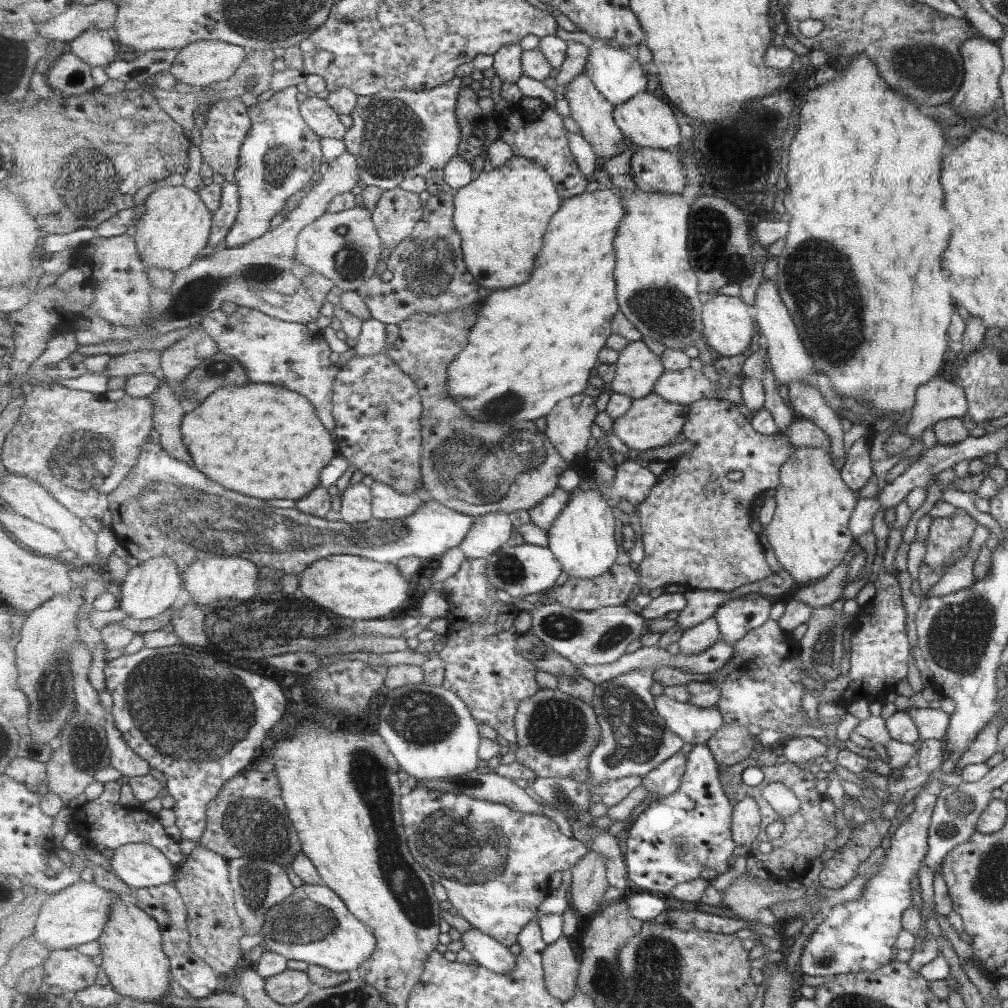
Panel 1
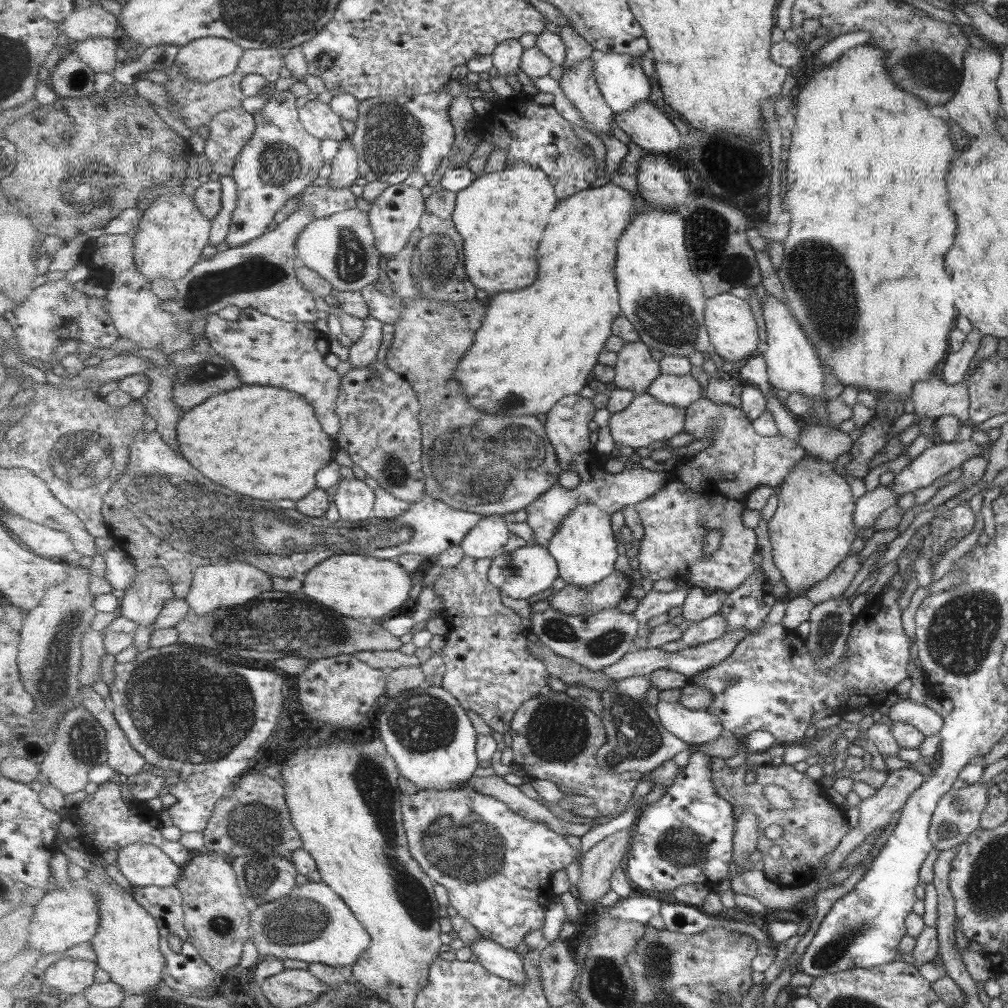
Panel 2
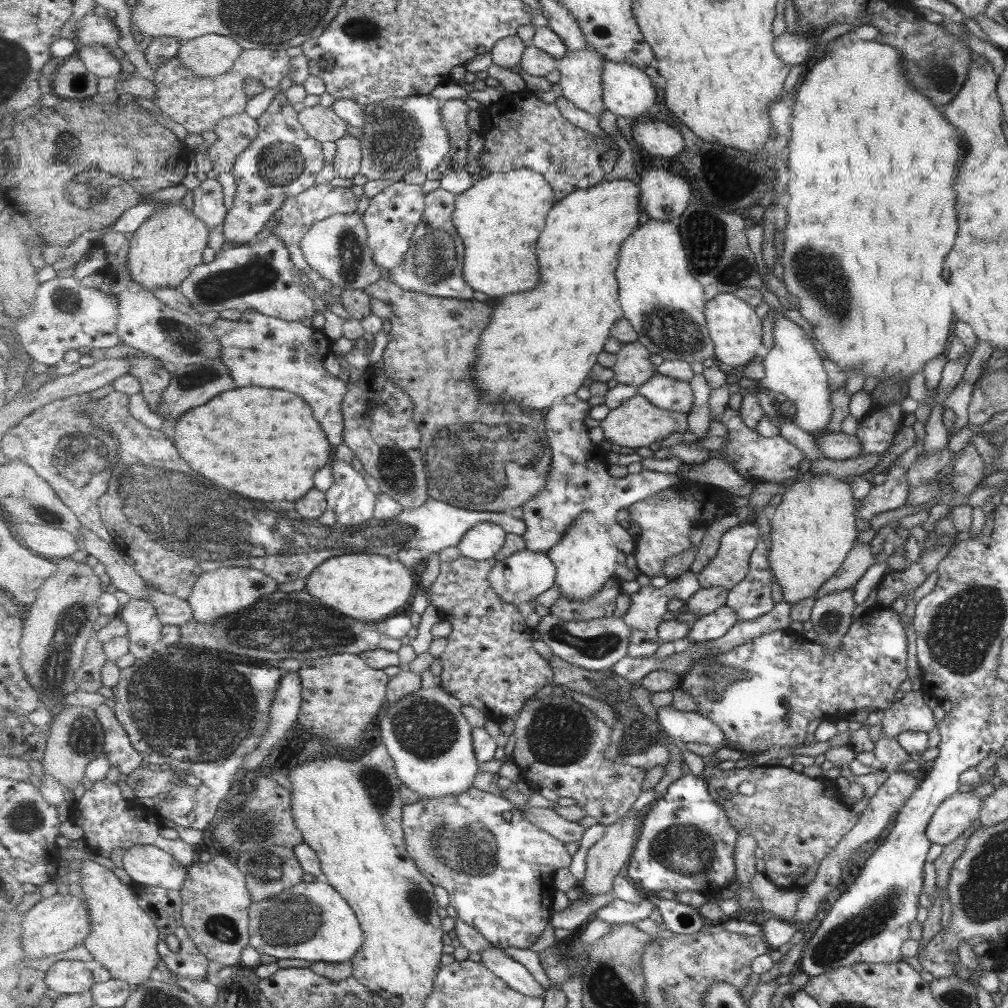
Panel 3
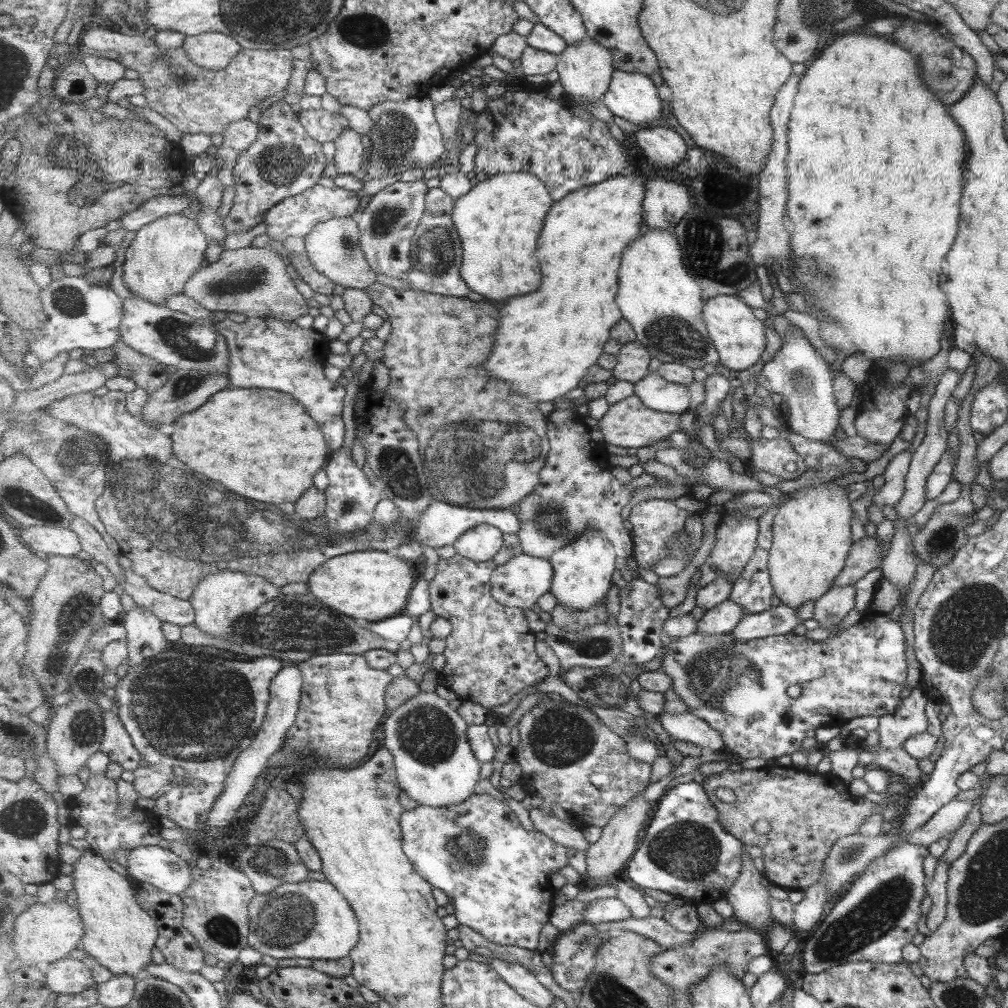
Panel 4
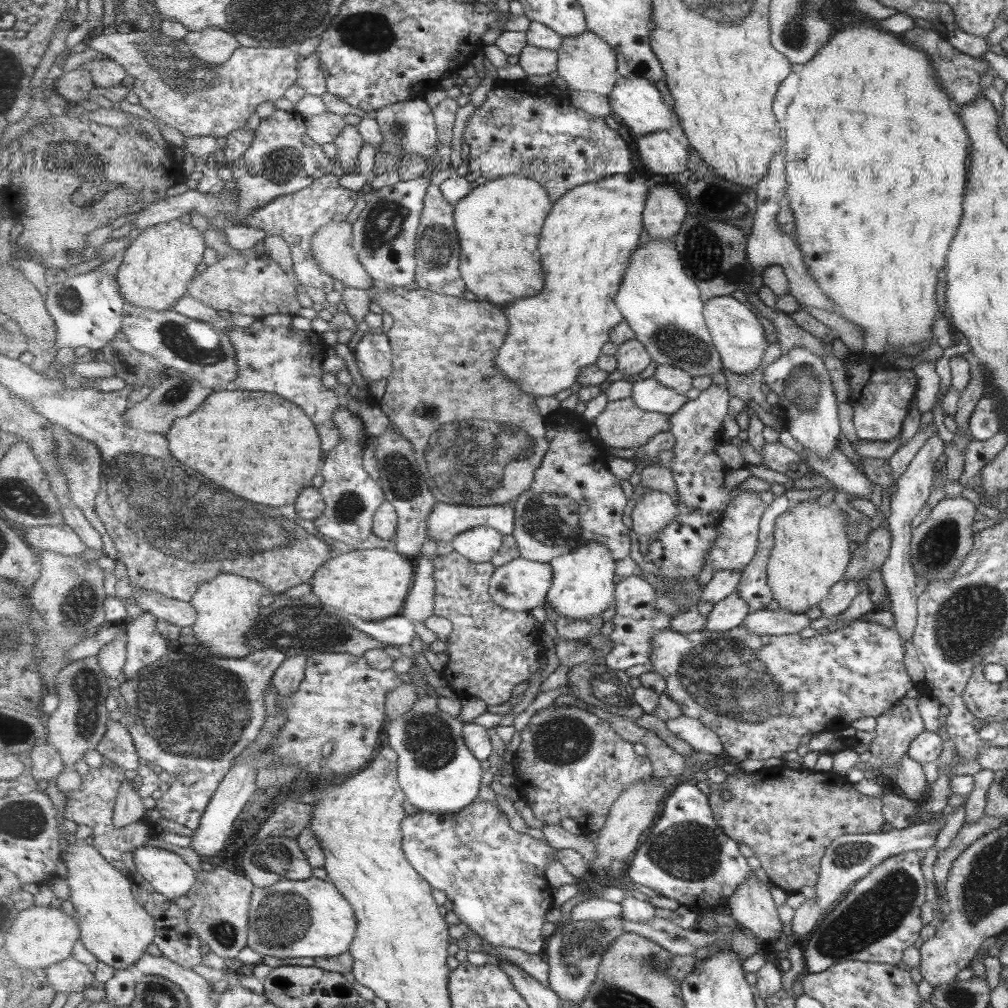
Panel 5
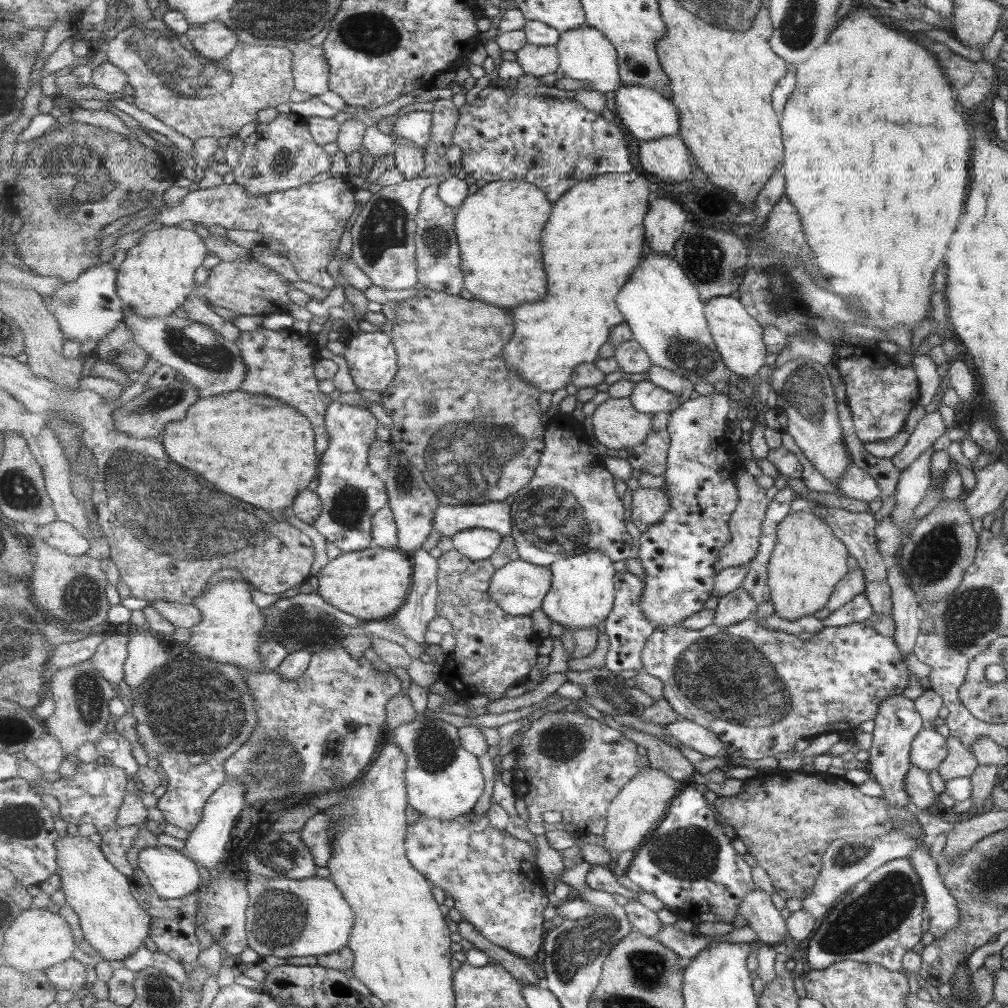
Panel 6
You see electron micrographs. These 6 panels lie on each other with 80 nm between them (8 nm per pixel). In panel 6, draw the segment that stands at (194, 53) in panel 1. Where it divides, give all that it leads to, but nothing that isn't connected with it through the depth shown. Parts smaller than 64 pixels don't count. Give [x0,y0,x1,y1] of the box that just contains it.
[187,21,240,59]

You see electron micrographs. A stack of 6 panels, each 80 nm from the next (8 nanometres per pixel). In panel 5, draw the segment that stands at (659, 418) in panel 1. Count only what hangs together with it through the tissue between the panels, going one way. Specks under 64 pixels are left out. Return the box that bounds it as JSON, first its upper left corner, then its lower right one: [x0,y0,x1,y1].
[593,396,672,448]

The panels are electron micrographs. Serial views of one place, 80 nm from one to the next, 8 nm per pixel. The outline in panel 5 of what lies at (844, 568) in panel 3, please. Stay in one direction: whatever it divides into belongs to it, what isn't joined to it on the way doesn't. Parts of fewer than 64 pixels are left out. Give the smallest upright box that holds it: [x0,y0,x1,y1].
[845,527,892,581]

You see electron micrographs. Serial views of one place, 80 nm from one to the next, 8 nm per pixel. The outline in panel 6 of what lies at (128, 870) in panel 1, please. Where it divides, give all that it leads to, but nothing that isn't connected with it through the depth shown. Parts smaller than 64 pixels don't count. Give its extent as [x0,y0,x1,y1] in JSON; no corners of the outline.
[137,844,201,899]

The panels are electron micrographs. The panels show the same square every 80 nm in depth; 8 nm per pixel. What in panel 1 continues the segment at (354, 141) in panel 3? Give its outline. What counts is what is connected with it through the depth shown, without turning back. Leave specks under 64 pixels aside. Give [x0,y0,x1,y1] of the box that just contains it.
[142,152,360,334]

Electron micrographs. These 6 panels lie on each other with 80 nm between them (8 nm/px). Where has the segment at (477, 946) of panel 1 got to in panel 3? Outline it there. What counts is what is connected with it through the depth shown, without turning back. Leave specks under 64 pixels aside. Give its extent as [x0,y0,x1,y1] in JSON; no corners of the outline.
[481,946,548,998]

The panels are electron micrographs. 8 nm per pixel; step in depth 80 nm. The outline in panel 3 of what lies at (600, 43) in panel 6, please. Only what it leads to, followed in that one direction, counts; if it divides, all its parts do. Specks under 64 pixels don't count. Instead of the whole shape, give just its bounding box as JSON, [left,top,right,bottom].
[558,47,607,120]

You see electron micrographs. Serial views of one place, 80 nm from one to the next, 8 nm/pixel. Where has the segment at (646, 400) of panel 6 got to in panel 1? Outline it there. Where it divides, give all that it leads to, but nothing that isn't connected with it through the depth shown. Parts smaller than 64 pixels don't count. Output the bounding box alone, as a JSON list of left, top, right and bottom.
[653,367,744,407]

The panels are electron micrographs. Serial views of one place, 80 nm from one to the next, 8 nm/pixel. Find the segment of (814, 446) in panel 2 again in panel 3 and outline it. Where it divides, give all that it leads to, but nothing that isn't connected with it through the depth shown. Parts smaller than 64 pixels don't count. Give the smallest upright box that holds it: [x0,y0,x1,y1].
[814,432,862,460]

